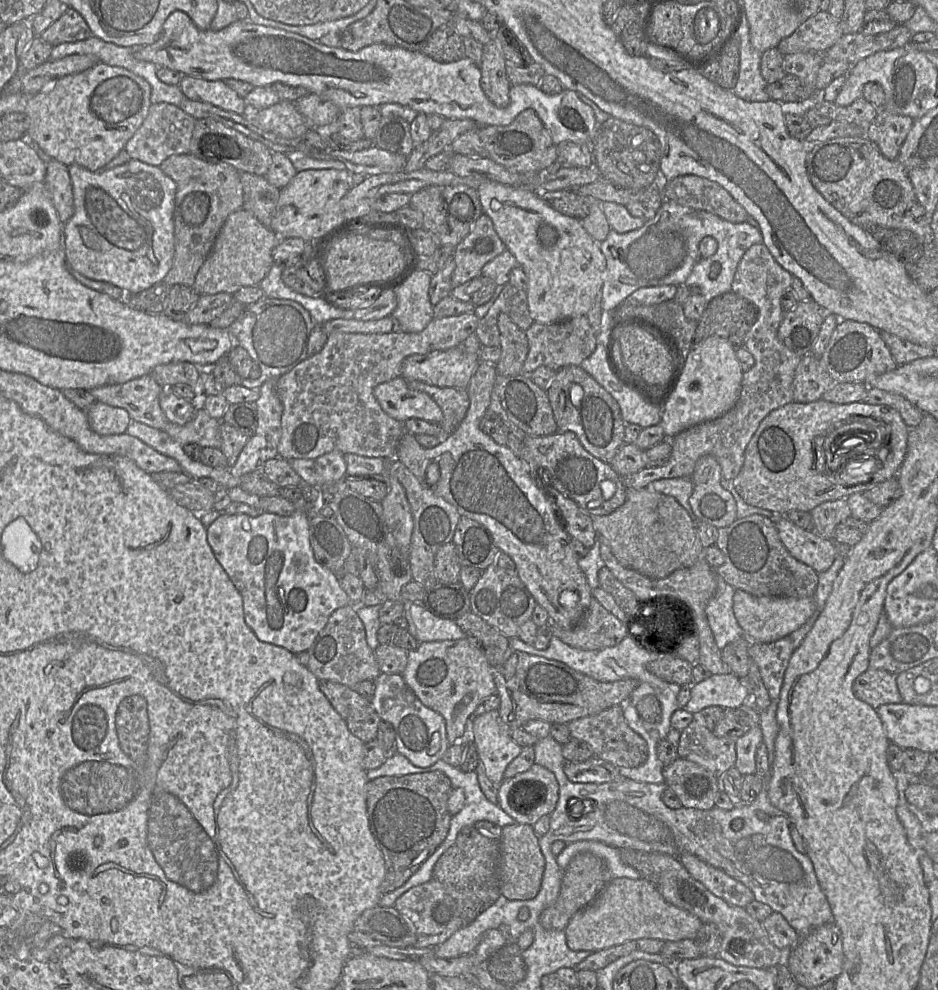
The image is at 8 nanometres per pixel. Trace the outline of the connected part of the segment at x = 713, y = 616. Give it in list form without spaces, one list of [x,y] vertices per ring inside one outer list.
[[[716,574],[717,588],[706,605],[706,616],[717,647],[722,650],[727,644],[744,637],[744,631],[733,612],[735,589]]]

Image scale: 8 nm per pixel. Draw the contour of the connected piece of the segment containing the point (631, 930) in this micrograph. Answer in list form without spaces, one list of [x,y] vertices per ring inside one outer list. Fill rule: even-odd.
[[[616,878],[593,902],[576,912],[564,930],[567,946],[572,951],[597,952],[639,939],[695,940],[701,926],[698,917],[668,903],[650,880]]]

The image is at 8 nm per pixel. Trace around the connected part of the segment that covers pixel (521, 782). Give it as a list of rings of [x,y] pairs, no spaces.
[[[533,764],[527,771],[504,779],[498,791],[499,806],[516,823],[533,826],[541,817],[550,815],[558,802],[559,785],[555,775],[541,765]]]

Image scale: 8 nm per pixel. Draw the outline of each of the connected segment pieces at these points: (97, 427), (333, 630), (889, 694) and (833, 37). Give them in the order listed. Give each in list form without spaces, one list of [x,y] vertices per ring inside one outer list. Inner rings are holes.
[[[96,400],[84,410],[91,429],[100,435],[126,433],[132,418],[127,410]]]
[[[350,605],[338,608],[330,615],[326,626],[307,652],[309,654],[307,667],[319,680],[334,681],[352,688],[364,680],[374,681],[381,674],[375,650],[367,643],[364,624]]]
[[[867,669],[855,679],[852,690],[856,698],[875,710],[884,704],[902,702],[896,684],[896,675],[885,670]]]
[[[818,11],[805,20],[792,35],[783,39],[777,48],[783,55],[825,52],[843,35],[839,19],[828,11]]]

